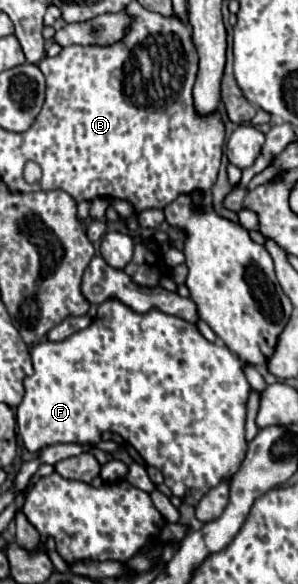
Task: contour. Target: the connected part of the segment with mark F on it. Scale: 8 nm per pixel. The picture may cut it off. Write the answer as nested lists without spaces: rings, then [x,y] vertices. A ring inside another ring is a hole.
[[[105,301],[99,305],[97,317],[93,319],[91,327],[83,329],[83,333],[73,333],[71,337],[67,337],[67,341],[43,341],[31,347],[31,357],[33,357],[33,367],[35,373],[31,377],[25,379],[25,395],[23,401],[17,407],[17,425],[19,425],[19,433],[23,437],[23,443],[29,451],[41,451],[47,445],[57,445],[57,443],[77,443],[77,445],[95,445],[99,443],[102,434],[105,431],[111,433],[119,433],[123,437],[125,443],[133,445],[137,449],[137,453],[145,459],[147,465],[157,467],[163,477],[165,477],[165,485],[173,491],[173,495],[177,495],[179,499],[183,499],[189,505],[197,505],[201,501],[201,497],[217,487],[221,481],[229,481],[241,467],[243,457],[247,455],[247,439],[245,439],[245,405],[247,405],[247,395],[249,395],[249,383],[243,375],[243,367],[241,367],[241,359],[237,355],[233,355],[223,343],[209,343],[193,323],[175,317],[175,315],[167,315],[161,313],[157,309],[151,309],[145,315],[139,315],[135,311],[131,311],[129,307],[125,307],[119,301]]]

